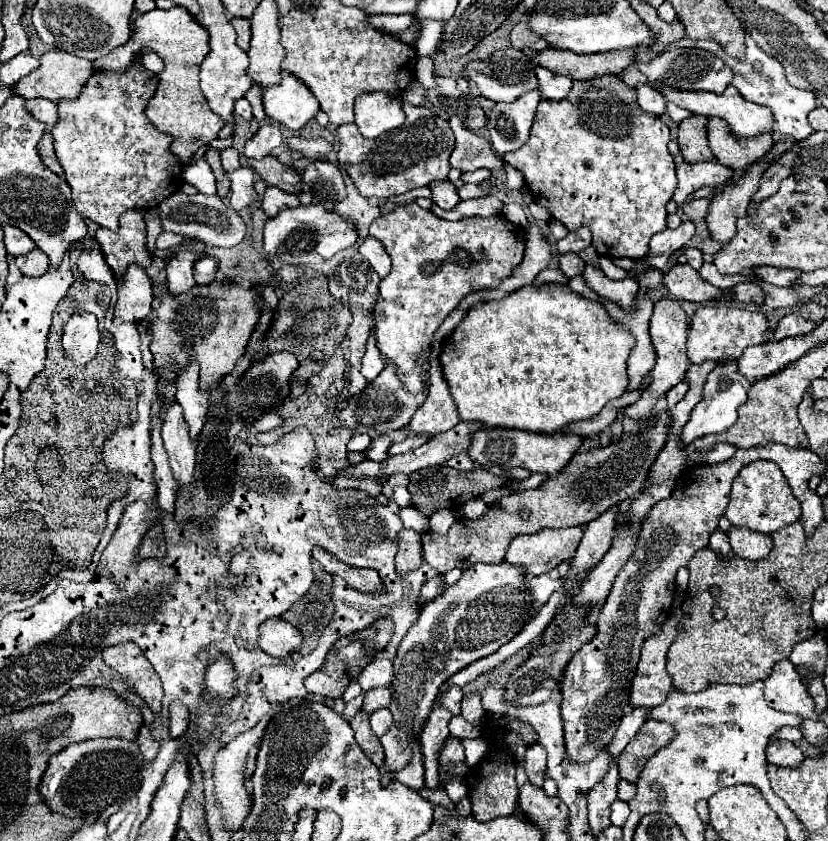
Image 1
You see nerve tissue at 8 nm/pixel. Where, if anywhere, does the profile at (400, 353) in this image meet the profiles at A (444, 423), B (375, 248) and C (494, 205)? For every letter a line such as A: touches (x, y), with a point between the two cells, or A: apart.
A: touches (427, 356)
B: touches (386, 253)
C: touches (463, 217)

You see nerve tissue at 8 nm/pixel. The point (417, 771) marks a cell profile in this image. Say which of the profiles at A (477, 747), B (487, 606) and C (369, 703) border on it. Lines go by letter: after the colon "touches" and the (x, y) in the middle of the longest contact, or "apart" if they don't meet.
A: apart
B: touches (409, 761)
C: apart

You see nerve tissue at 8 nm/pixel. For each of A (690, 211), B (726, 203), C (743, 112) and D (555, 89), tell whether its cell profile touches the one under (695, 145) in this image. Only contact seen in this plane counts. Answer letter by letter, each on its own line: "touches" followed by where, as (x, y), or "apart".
A: apart
B: apart
C: touches (700, 115)
D: apart

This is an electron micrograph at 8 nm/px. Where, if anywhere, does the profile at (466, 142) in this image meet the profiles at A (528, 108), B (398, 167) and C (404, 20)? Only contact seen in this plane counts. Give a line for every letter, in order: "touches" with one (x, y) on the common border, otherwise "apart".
A: touches (493, 150)
B: touches (454, 143)
C: apart

